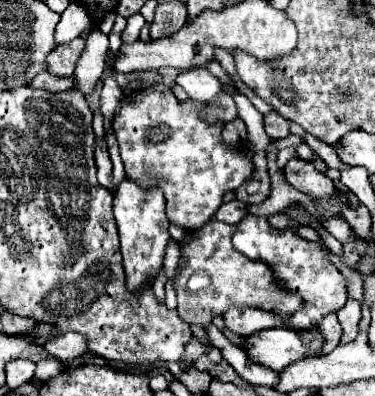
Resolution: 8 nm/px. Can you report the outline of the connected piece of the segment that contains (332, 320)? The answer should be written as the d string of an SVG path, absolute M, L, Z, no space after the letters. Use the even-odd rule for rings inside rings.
M336 313L328 314L320 323L319 328L326 339L322 347L322 355L327 355L339 345L342 336L342 328Z

